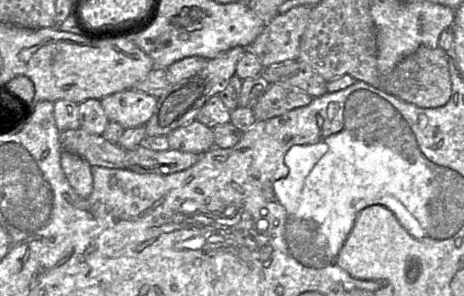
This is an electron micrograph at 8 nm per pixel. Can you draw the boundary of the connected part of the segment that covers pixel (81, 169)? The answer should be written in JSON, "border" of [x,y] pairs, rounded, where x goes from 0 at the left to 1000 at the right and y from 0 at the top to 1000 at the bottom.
{"border":[[[136,507],[131,568],[159,645],[175,666],[194,659],[200,635],[196,557],[175,527]]]}

